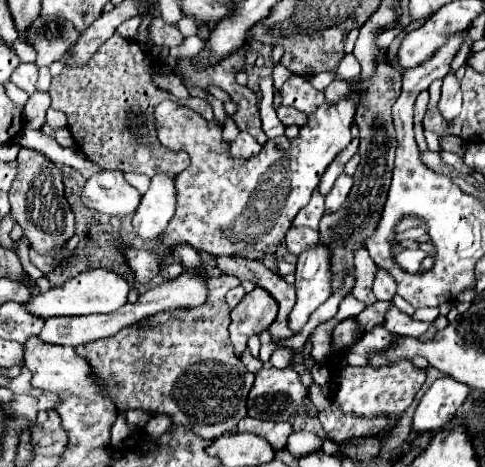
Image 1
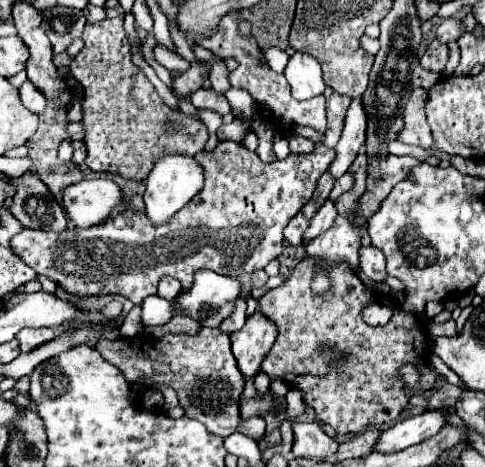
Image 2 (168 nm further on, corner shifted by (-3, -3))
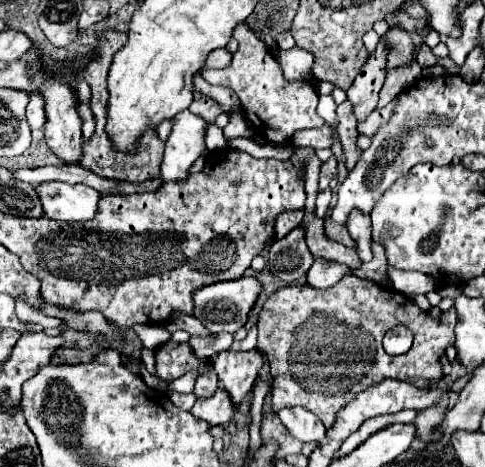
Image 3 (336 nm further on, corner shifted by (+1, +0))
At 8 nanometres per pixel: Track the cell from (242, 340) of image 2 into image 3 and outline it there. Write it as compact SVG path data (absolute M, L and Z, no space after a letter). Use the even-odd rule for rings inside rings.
M258 348L248 352L224 350L218 352L212 362L214 362L214 370L218 372L220 386L226 392L230 392L230 398L236 404L240 404L258 378L258 372L264 364L264 354Z

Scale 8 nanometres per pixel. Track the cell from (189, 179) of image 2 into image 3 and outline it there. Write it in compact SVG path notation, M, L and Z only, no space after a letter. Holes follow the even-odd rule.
M182 110L178 116L174 116L174 128L166 140L164 158L160 164L158 180L162 184L180 182L190 176L192 164L200 154L206 152L204 128L206 122L190 110Z

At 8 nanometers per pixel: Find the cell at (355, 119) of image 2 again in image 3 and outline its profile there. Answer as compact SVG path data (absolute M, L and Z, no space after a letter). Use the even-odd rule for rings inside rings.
M380 42L378 48L372 52L370 60L366 62L366 68L362 68L354 84L346 90L348 100L354 106L354 116L358 122L366 120L378 104L378 92L386 78L384 68L386 68L386 52Z

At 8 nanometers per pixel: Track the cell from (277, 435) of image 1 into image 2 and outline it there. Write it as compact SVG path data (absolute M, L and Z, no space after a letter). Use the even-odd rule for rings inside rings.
M254 417L254 419L246 419L238 425L238 431L252 437L252 439L260 439L264 435L264 419L262 417Z

